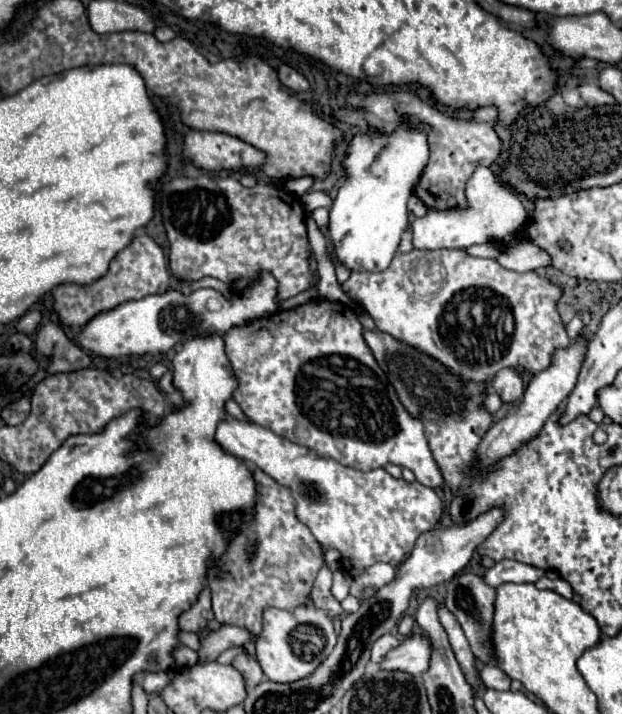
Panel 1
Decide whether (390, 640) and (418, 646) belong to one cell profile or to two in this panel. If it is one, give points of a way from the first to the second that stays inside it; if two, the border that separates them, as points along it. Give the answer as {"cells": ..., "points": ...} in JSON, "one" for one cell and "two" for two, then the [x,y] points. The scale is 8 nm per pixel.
{"cells":"two","points":[[378,666],[380,661],[386,656],[386,653],[395,649],[401,643],[401,639]]}

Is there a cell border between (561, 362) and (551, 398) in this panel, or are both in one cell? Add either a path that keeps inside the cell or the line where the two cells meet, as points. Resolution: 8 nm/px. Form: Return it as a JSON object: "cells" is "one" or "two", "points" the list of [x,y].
{"cells":"one","points":[[557,381]]}

